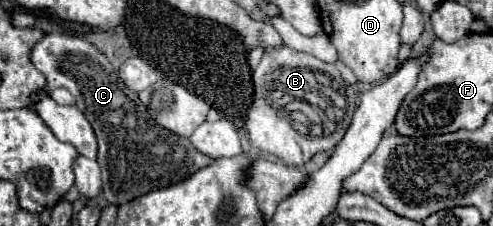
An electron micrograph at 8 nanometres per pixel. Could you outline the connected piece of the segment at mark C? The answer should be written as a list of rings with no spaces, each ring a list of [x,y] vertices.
[[[49,33],[31,51],[33,65],[47,77],[47,87],[67,89],[83,111],[99,141],[97,163],[101,165],[103,195],[113,205],[123,205],[153,189],[185,181],[213,159],[199,153],[187,137],[179,137],[161,127],[115,73],[109,59],[79,35]]]

